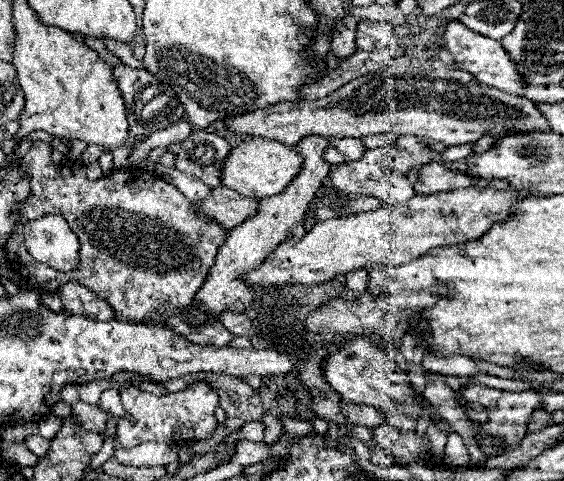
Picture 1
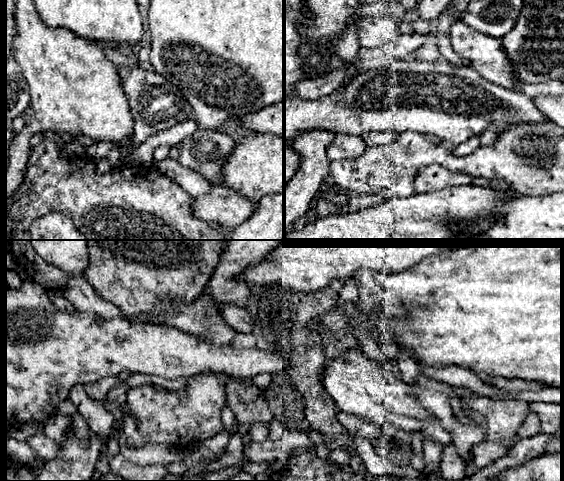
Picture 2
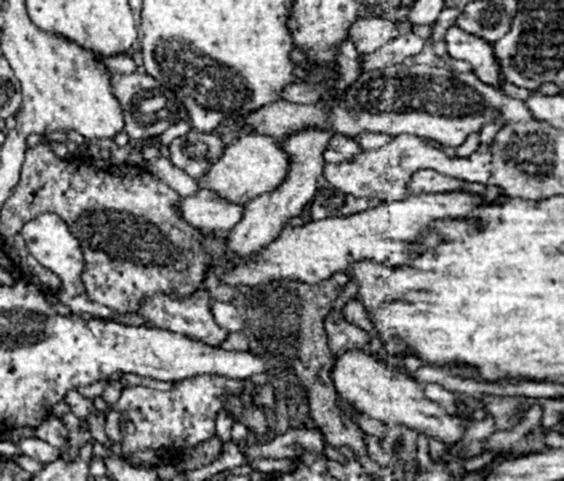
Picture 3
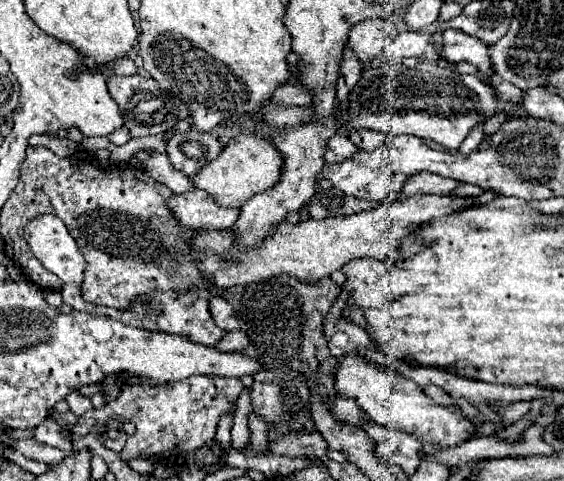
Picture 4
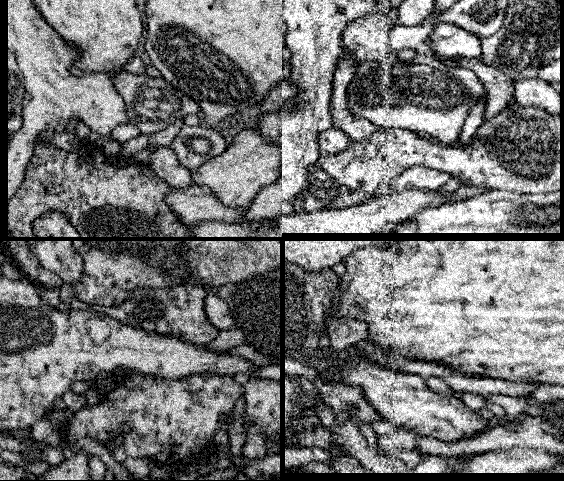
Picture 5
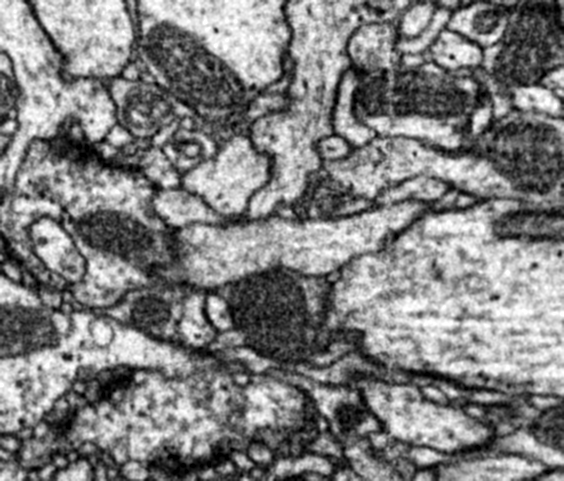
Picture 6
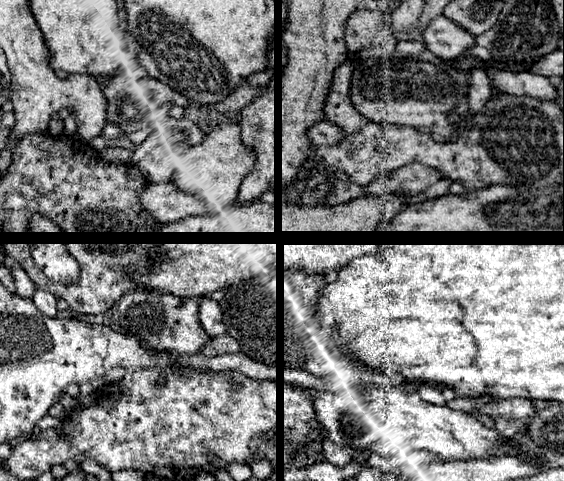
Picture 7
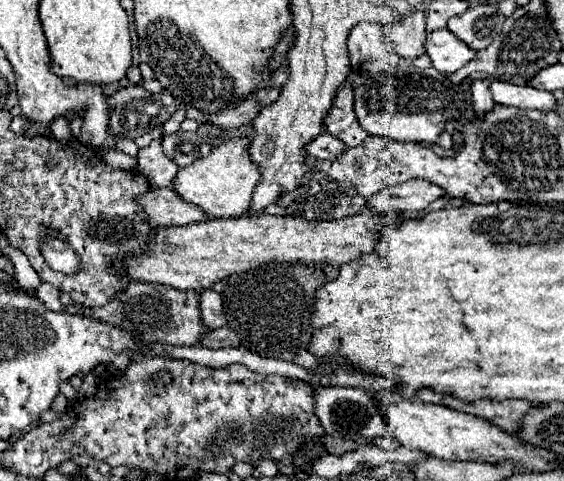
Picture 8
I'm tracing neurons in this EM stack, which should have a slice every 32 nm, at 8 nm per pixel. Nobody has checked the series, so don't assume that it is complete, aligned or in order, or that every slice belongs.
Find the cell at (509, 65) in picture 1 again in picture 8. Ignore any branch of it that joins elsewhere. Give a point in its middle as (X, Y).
(448, 54)

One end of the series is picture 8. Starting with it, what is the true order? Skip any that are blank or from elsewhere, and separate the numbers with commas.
8, 7, 6, 5, 4, 3, 2, 1

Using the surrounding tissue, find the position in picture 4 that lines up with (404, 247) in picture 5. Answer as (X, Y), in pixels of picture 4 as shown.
(401, 255)

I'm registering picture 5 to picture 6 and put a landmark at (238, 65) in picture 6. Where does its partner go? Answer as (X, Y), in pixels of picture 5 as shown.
(245, 61)

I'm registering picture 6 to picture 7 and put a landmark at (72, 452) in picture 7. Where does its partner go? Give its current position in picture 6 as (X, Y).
(76, 446)

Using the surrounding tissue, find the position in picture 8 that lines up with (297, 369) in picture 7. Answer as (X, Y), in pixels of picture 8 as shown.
(293, 361)

